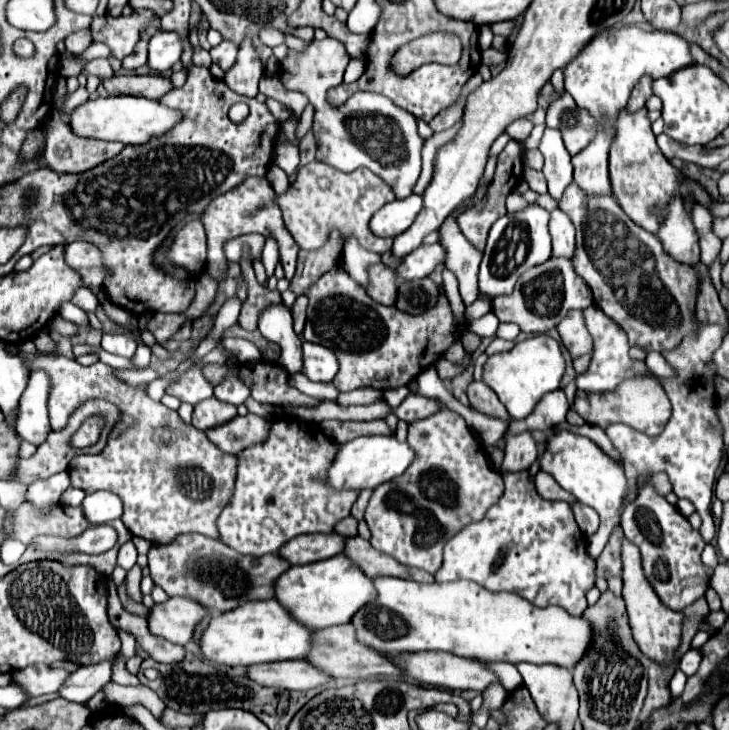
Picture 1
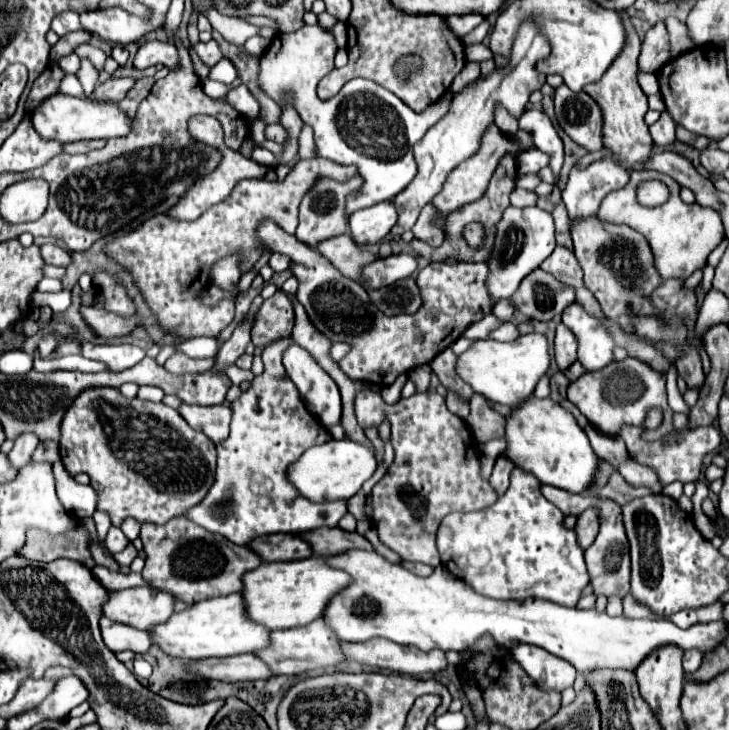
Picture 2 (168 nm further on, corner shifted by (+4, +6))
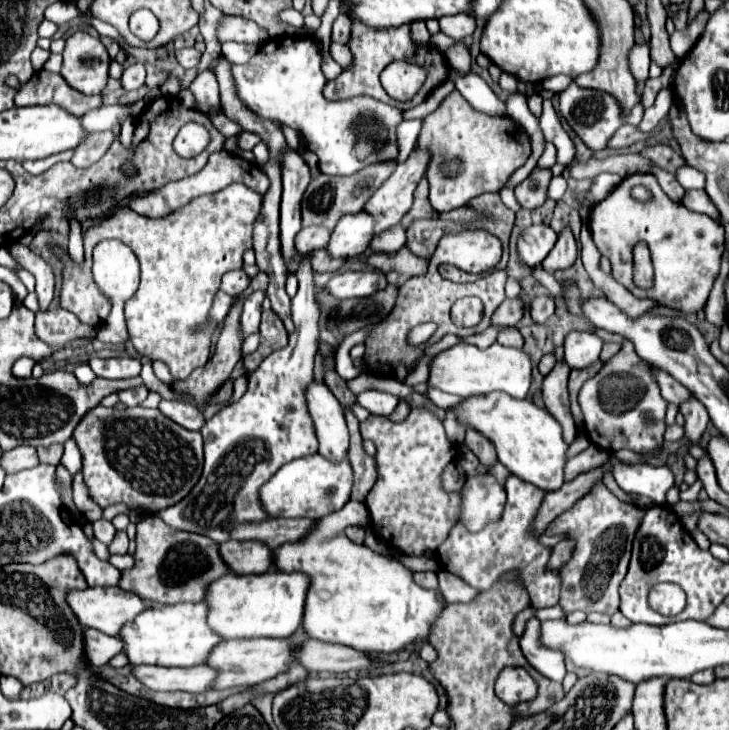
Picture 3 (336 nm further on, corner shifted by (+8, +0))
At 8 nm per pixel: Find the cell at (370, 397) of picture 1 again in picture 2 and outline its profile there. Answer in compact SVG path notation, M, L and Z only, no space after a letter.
M293 343L285 355L283 355L283 365L287 369L289 379L297 385L301 399L305 403L305 407L309 409L309 413L327 429L335 427L341 423L341 397L339 397L339 389L335 385L335 381L315 363L315 359L303 351L303 347L297 347L297 343Z

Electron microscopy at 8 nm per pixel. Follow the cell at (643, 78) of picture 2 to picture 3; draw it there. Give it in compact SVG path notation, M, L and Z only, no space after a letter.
M635 45L635 49L631 49L631 55L629 55L629 67L631 67L633 77L637 81L647 81L649 79L649 65L651 65L649 47Z

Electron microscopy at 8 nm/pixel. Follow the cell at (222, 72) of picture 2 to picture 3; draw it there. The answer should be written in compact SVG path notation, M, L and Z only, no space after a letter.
M207 69L207 71L201 71L193 83L189 85L191 93L195 95L197 103L199 103L199 111L207 113L209 107L219 107L219 93L217 93L217 79L215 75Z

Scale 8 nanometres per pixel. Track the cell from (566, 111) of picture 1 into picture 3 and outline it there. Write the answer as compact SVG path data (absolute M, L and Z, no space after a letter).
M573 81L563 93L559 93L559 111L563 115L563 119L569 123L569 127L579 135L579 139L593 151L601 151L607 147L609 137L613 137L613 133L623 125L623 123L631 123L631 125L639 125L643 119L643 105L635 105L633 111L629 113L629 117L621 115L621 109L617 105L617 101L607 95L607 93L597 93L591 89L581 89L577 87L577 83Z

